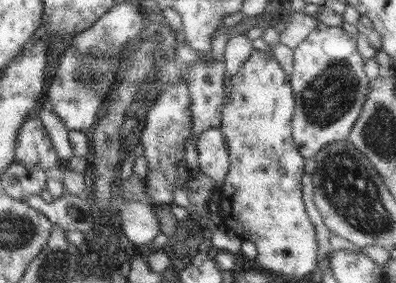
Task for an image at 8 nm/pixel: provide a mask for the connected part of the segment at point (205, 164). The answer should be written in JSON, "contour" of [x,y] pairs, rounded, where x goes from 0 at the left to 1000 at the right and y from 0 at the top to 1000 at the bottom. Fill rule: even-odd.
{"contour":[[[556,452],[508,466],[495,495],[508,608],[563,650],[581,594],[578,534],[566,473]]]}

